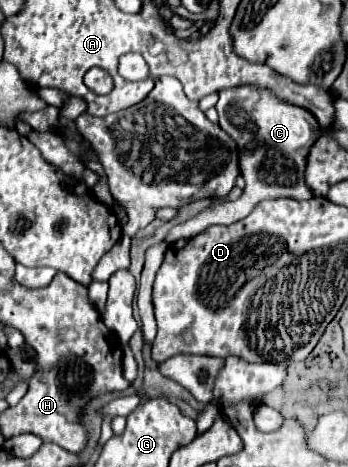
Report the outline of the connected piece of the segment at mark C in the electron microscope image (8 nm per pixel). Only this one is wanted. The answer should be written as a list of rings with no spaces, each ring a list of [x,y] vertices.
[[[239,86],[231,88],[229,92],[219,92],[217,112],[219,126],[225,128],[227,134],[231,134],[231,138],[235,138],[239,146],[241,172],[247,180],[247,188],[239,200],[219,202],[191,218],[191,236],[213,224],[227,226],[231,222],[239,222],[247,218],[253,212],[253,208],[263,200],[311,198],[311,190],[303,182],[303,170],[307,162],[307,152],[317,142],[321,126],[309,110],[295,104],[287,104],[279,100],[275,94],[269,94],[269,90],[259,90],[255,86]]]

